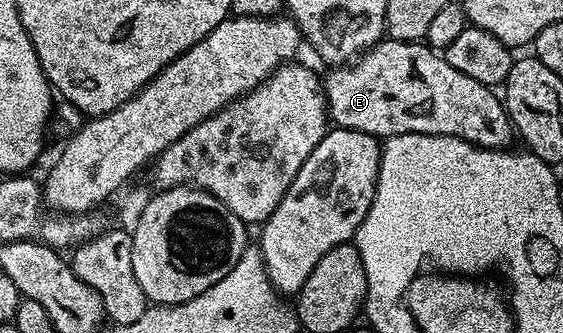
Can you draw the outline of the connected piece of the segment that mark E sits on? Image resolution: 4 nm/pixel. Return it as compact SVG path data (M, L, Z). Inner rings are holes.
M383 38L353 62L331 67L329 71L324 76L326 111L329 119L339 128L360 130L379 138L413 132L429 136L455 136L480 148L503 150L511 147L510 139L515 139L516 129L506 112L503 97L499 93L497 96L491 85L476 82L476 78L468 78L468 74L460 74L460 70L448 66L445 55L425 43Z

